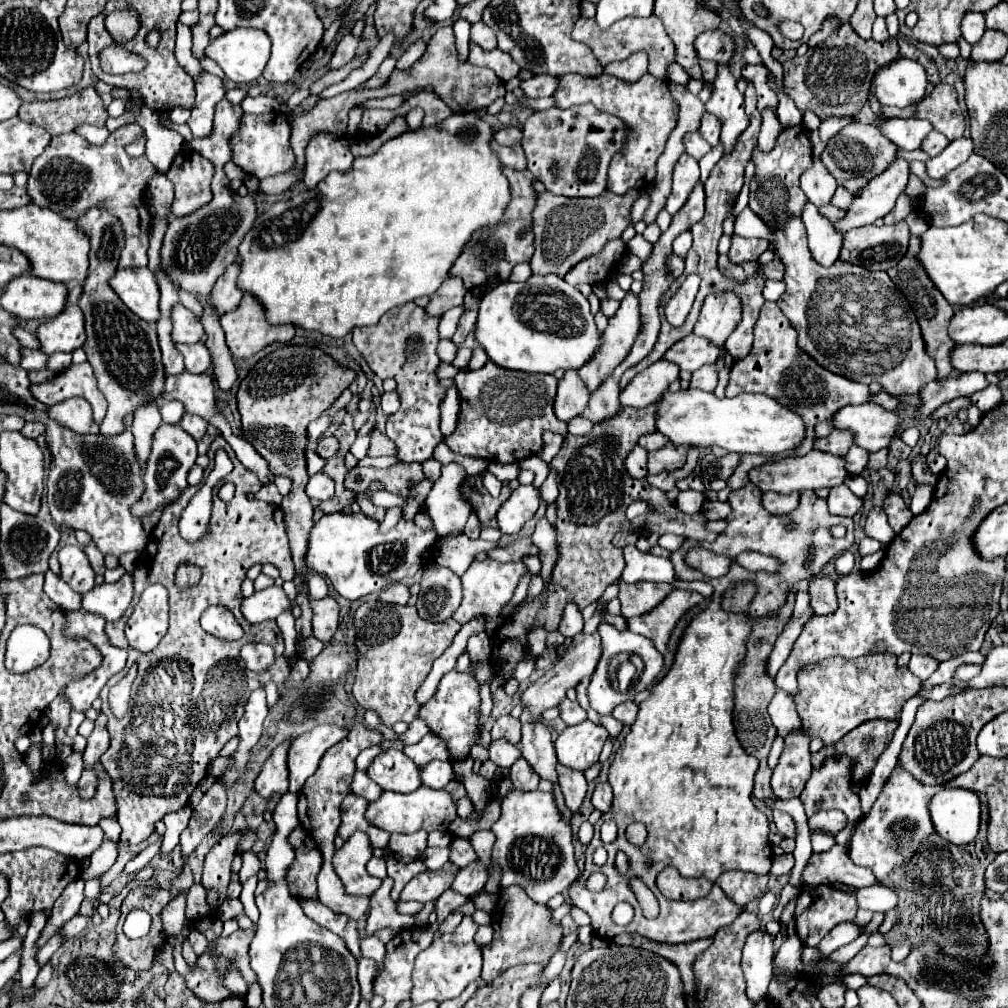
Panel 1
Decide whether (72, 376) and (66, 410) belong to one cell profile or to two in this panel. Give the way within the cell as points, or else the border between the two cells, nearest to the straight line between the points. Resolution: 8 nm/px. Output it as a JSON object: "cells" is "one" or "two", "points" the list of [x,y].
{"cells":"two","points":[[49,407],[70,398],[85,398],[91,404],[93,417],[99,424]]}

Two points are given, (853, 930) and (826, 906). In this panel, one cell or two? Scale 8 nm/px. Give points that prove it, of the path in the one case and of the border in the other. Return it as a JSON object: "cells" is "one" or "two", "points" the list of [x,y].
{"cells":"two","points":[[816,946],[835,925],[853,921]]}

